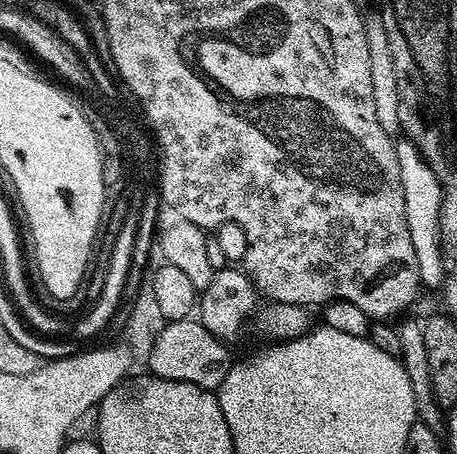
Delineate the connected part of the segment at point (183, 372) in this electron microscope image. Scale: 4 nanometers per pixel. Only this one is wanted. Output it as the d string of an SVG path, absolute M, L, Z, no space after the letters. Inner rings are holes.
M170 321L158 335L158 340L150 347L151 376L168 381L188 381L188 385L203 387L206 391L217 392L230 372L232 358L226 352L227 344L223 340L208 337L201 322Z

